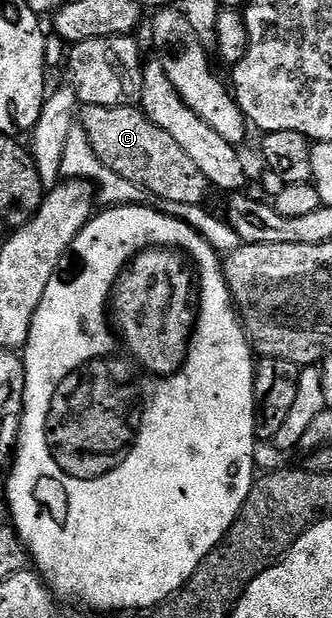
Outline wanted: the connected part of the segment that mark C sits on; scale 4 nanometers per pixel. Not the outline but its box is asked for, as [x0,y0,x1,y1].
[80,106,212,205]

